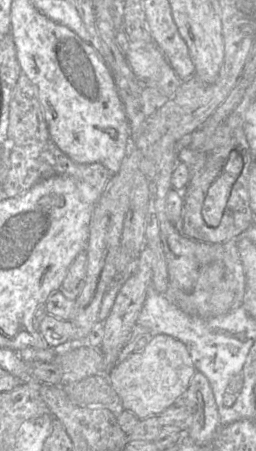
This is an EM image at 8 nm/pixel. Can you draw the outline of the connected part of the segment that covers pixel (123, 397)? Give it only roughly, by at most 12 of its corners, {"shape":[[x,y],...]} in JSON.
{"shape":[[152,337],[109,368],[139,420],[184,396],[196,371],[183,342]]}

